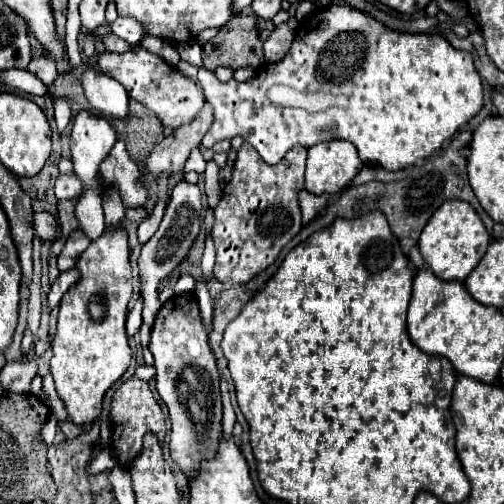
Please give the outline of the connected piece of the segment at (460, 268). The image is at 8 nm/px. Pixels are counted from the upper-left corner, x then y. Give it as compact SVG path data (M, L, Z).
M447 200L445 204L441 204L441 208L437 208L437 212L433 212L429 224L423 228L419 238L419 250L437 278L463 282L471 274L471 270L479 264L489 242L491 236L485 230L479 214L467 202Z

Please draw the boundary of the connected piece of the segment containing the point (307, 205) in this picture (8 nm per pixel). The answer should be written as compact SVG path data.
M301 190L299 192L299 208L301 208L301 214L303 214L303 224L307 224L309 220L313 220L317 216L317 212L325 206L325 200L321 196L315 196L315 194L309 194L307 190Z

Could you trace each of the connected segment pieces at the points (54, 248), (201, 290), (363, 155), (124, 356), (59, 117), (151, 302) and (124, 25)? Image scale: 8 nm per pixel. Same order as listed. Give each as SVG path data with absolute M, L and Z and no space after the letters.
M63 200L57 202L59 204L59 222L61 222L61 232L57 236L57 240L51 244L51 252L57 256L69 236L69 232L73 228L77 228L77 220L75 220L75 200Z
M201 282L201 284L195 286L195 297L198 304L201 304L201 320L203 320L203 324L205 326L211 326L213 298L209 294L209 288L207 288L205 282Z
M329 6L325 10L319 10L303 28L299 28L289 54L277 62L277 64L267 64L263 66L253 78L249 78L247 82L237 82L237 80L229 80L229 82L219 82L215 78L215 74L207 68L197 68L191 66L189 62L179 62L177 68L189 76L191 80L195 80L197 84L201 84L203 94L205 94L205 102L211 104L213 108L213 126L209 128L209 132L203 138L203 146L205 148L213 148L217 142L221 140L231 140L233 136L241 136L247 144L251 144L259 156L267 162L267 164L277 164L293 146L313 146L325 140L333 140L333 138L343 138L349 140L351 144L355 144L359 158L363 162L375 162L379 166L383 166L385 170L401 170L411 166L417 158L427 158L431 156L435 150L439 150L443 146L445 140L449 140L461 126L465 126L483 106L483 86L481 86L481 76L477 74L475 66L473 66L473 58L469 52L465 50L457 50L449 44L449 40L441 34L407 34L407 32L397 32L387 28L385 24L381 24L379 20L351 8L351 6Z
M119 226L103 232L77 258L75 270L79 272L79 282L65 292L59 304L57 330L51 346L51 376L69 412L69 420L83 426L99 418L103 394L123 376L133 360L125 334L127 304L133 288L127 230Z
M57 100L57 102L55 102L55 110L57 110L57 114L55 114L57 128L59 128L59 132L63 132L65 126L67 126L67 122L69 122L69 118L71 118L71 108L67 106L67 102Z
M185 180L177 182L173 192L171 192L171 200L169 206L165 210L165 216L157 228L157 232L153 234L153 238L149 238L145 244L141 244L141 252L139 252L139 278L141 278L141 296L143 296L143 322L147 326L151 326L155 322L155 316L161 308L161 304L155 304L155 294L159 290L159 284L165 282L177 268L179 264L187 258L189 250L193 248L199 232L201 232L201 190L193 184L187 184Z
M117 18L113 24L111 24L111 32L123 40L127 40L131 46L139 44L139 40L143 38L143 28L139 22L131 20L131 18Z

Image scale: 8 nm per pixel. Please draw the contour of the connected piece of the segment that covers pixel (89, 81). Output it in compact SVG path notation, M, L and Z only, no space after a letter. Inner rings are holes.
M89 68L83 74L83 88L89 104L111 120L125 120L129 114L129 94L125 92L123 84L113 80L111 76L105 76L101 72L95 72L95 68Z

